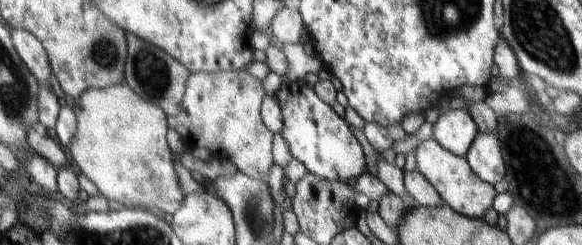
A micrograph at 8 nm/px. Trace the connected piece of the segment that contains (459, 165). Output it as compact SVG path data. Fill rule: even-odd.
M433 137L422 140L416 147L416 165L418 171L428 179L438 195L442 197L445 205L450 206L466 217L484 218L486 211L493 207L496 190L492 184L482 181L474 170L468 165L465 157L460 157L444 149Z

